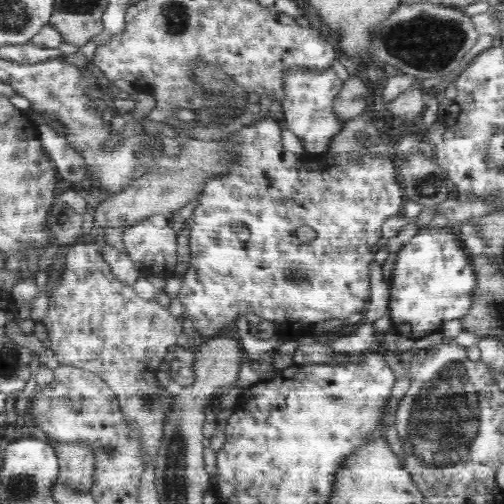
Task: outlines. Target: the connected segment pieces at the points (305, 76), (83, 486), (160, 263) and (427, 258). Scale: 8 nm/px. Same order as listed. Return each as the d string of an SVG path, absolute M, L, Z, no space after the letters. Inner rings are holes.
M290 68L283 72L284 96L282 120L300 140L308 154L320 154L328 151L333 136L342 130L343 122L334 111L334 99L342 90L343 81L332 68L328 70L309 70L308 68Z
M34 428L32 436L49 444L57 454L59 462L58 479L64 487L89 492L93 486L94 450L80 443L58 443L42 430Z
M153 214L122 233L124 249L134 262L148 266L153 274L167 279L174 273L178 260L177 232L170 224L171 216Z
M426 227L413 236L392 256L389 311L392 326L399 336L422 338L439 332L448 320L461 319L472 306L476 275L470 255L458 245L449 227Z

